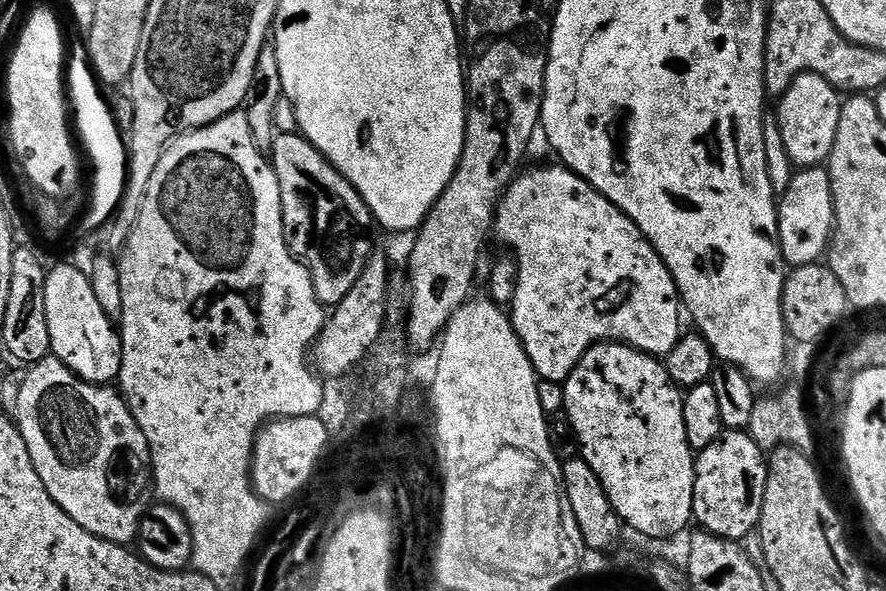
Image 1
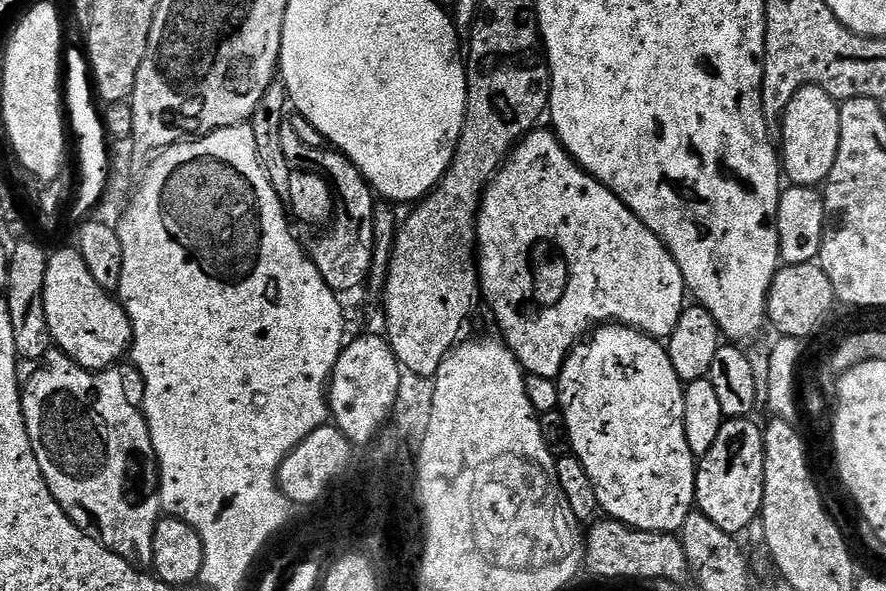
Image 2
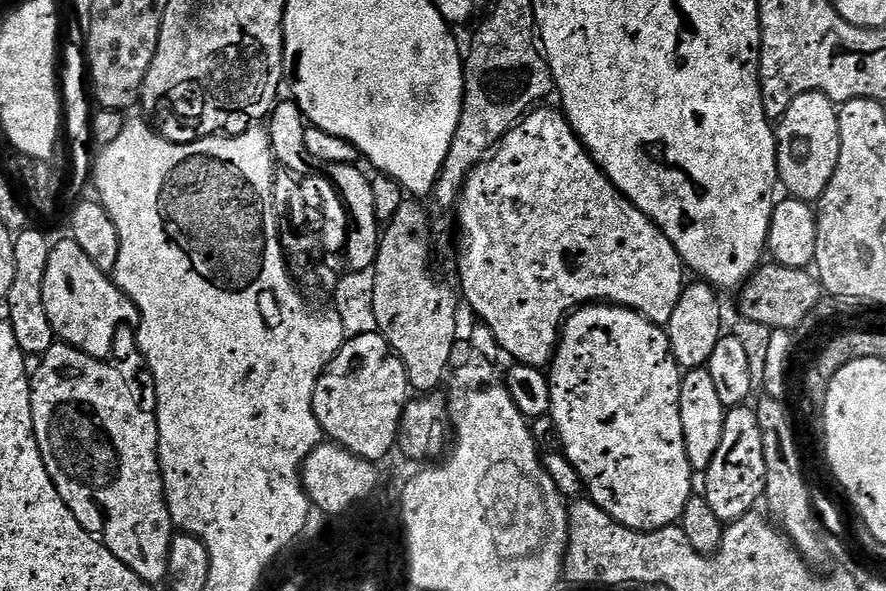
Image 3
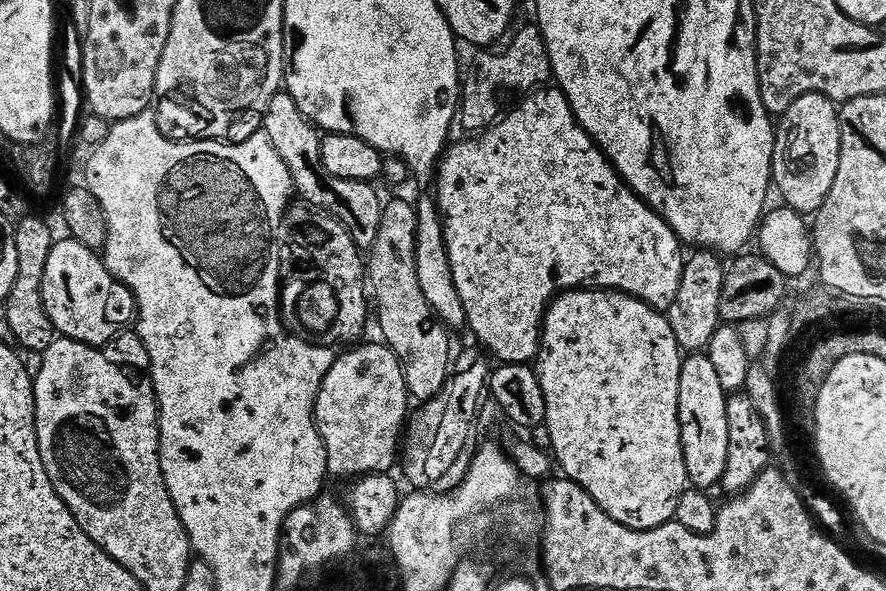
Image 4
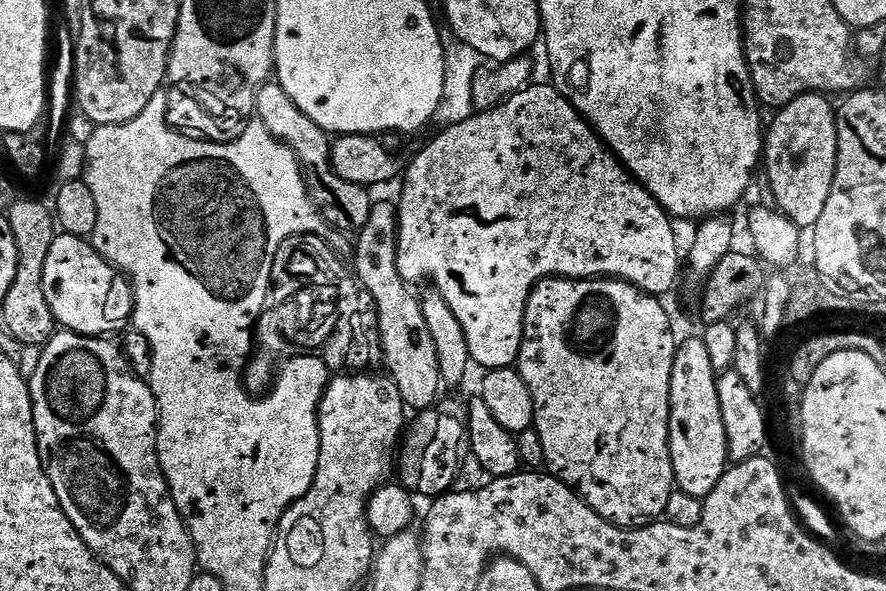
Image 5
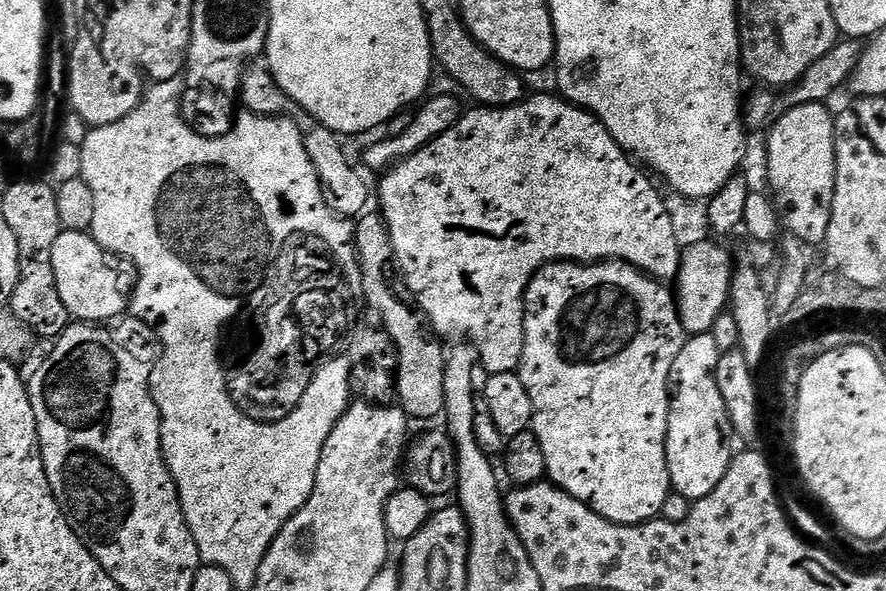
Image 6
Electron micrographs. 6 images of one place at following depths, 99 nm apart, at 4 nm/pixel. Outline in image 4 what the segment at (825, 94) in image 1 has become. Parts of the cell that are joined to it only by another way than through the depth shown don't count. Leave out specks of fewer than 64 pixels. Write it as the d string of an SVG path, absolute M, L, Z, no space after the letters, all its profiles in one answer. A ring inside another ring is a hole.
M817 92L803 95L788 107L776 126L772 179L787 207L801 214L815 214L826 202L838 174L841 156L839 109Z

